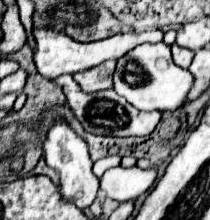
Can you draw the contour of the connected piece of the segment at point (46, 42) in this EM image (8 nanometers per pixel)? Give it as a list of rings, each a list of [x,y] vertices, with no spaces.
[[[35,27],[33,37],[35,37],[33,61],[37,65],[37,71],[47,79],[55,79],[55,77],[65,75],[65,73],[73,75],[73,73],[91,69],[91,67],[95,67],[103,61],[109,61],[109,59],[117,61],[117,57],[123,57],[129,49],[133,49],[141,43],[159,43],[159,41],[163,41],[163,33],[159,29],[145,31],[145,33],[119,33],[119,35],[107,37],[107,39],[97,41],[97,43],[77,43],[69,35],[65,35],[61,31],[55,31],[51,27]]]

